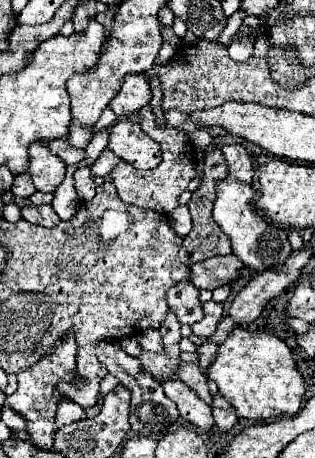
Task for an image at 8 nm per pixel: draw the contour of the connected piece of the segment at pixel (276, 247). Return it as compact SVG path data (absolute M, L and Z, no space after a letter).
M228 176L224 182L216 188L216 202L214 202L214 220L222 228L222 232L230 238L234 254L244 262L246 268L254 272L266 272L276 270L286 262L292 248L288 242L288 234L284 234L282 228L264 222L254 210L252 210L252 198L254 190L246 182L238 182L232 176Z

